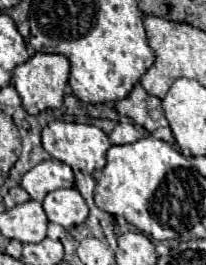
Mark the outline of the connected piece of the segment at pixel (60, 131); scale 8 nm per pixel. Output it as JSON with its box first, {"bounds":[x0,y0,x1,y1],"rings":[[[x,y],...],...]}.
{"bounds":[43,121,111,173],"rings":[[[53,121],[43,129],[43,147],[49,151],[51,157],[67,163],[71,169],[79,169],[83,173],[101,171],[107,163],[107,149],[111,147],[109,135],[87,123],[67,123],[67,121]]]}

